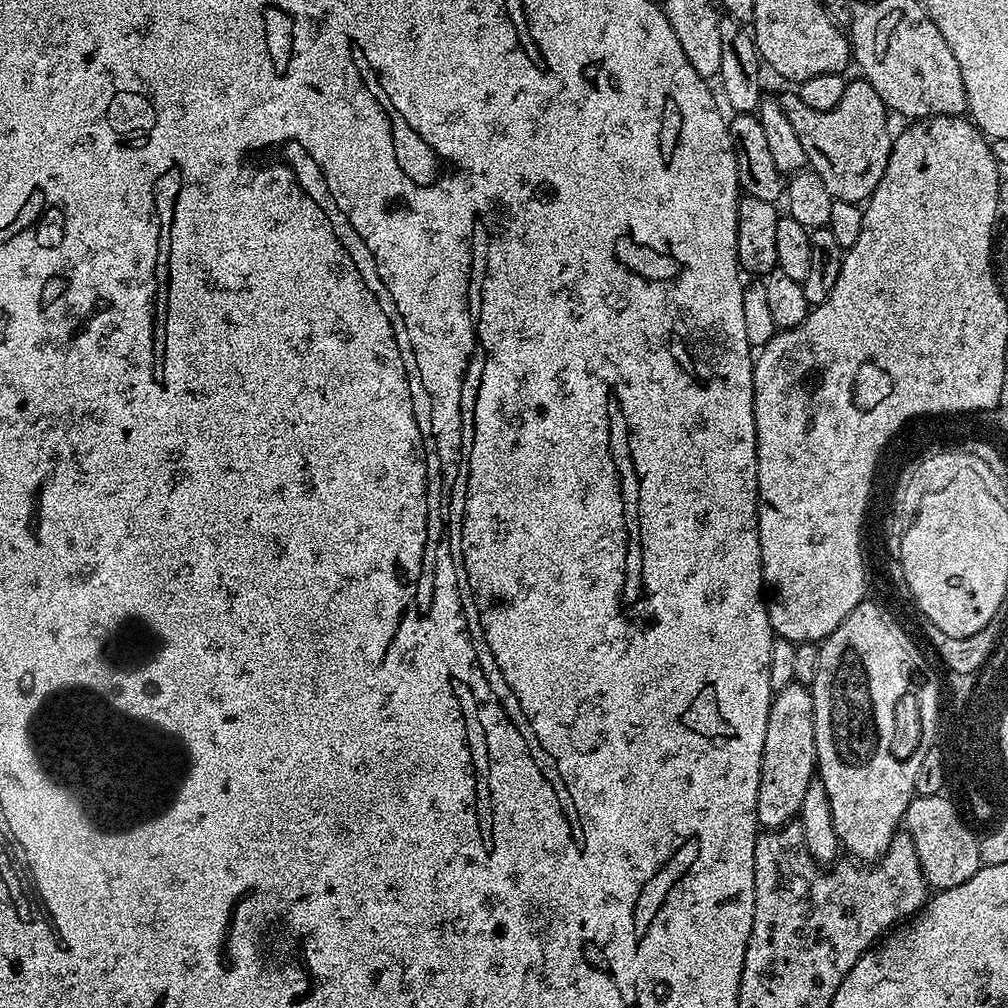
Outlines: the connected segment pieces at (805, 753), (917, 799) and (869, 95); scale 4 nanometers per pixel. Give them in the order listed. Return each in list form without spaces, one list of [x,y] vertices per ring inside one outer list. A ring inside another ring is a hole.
[[[793,682],[773,695],[770,714],[766,718],[766,742],[758,782],[757,825],[771,830],[795,821],[800,814],[802,798],[817,772],[812,689]]]
[[[948,794],[913,795],[902,824],[914,842],[914,850],[918,854],[918,862],[922,866],[924,881],[928,883],[929,889],[962,886],[962,882],[974,878],[974,874],[982,866],[977,833],[968,829],[967,822],[960,817],[955,802]]]
[[[856,78],[849,83],[842,102],[830,110],[810,110],[795,91],[781,95],[779,102],[802,142],[802,150],[806,150],[807,167],[820,175],[832,199],[851,204],[867,201],[882,182],[894,139],[894,132],[888,129],[890,113],[878,98],[878,90],[863,78]]]

